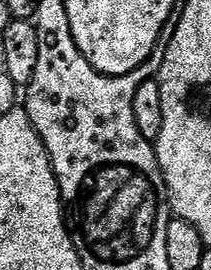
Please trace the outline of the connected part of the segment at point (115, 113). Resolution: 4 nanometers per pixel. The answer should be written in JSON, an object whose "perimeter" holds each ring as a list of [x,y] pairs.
{"perimeter":[[[48,46],[48,54],[38,54],[38,68],[34,68],[32,83],[26,88],[26,109],[32,126],[44,142],[48,157],[52,159],[53,170],[76,170],[79,176],[88,176],[88,166],[96,166],[96,162],[124,162],[124,166],[130,166],[132,160],[157,156],[157,147],[149,139],[149,143],[144,139],[136,123],[136,93],[153,74],[153,68],[148,67],[117,78],[103,79],[84,66],[84,58],[76,58],[76,50],[72,50],[72,46],[68,46],[68,54],[64,54],[64,58],[56,58],[56,54],[52,54],[52,46]]]}

